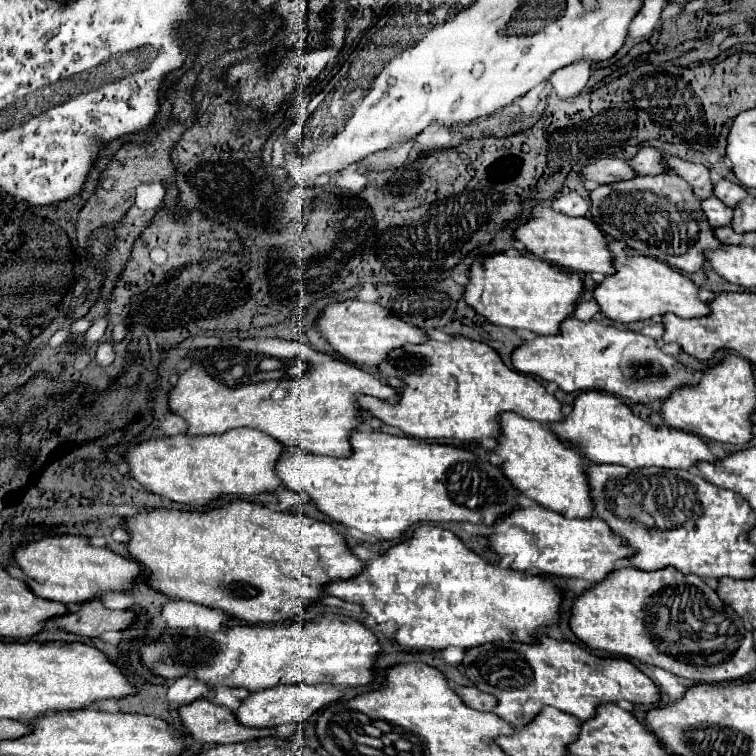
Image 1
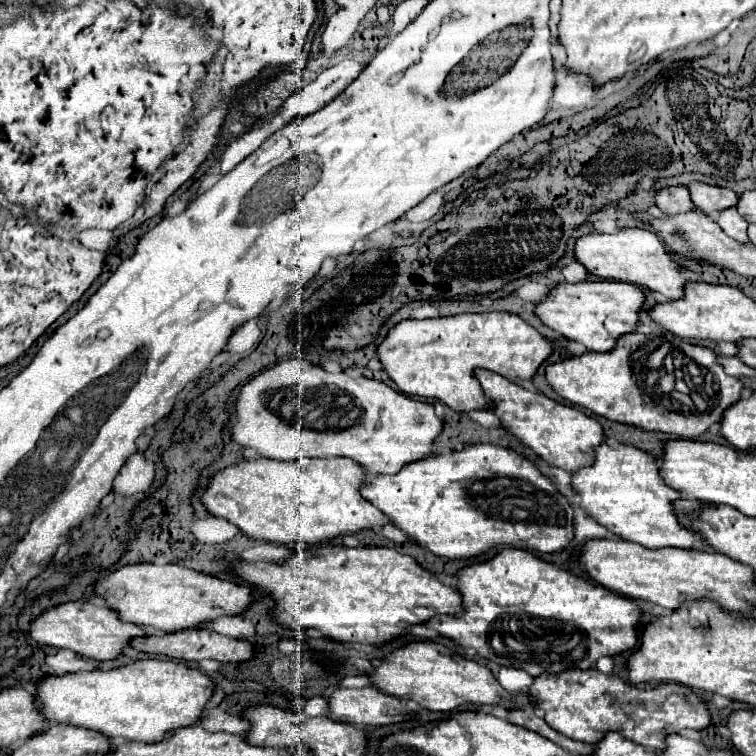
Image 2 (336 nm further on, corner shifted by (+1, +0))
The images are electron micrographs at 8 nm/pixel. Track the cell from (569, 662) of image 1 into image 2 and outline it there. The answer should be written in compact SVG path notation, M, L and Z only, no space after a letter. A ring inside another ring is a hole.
M568 668L558 674L540 674L534 678L528 696L554 730L586 744L594 744L604 732L614 730L640 746L662 750L664 736L680 728L704 730L710 724L710 714L692 688L674 682L640 688L626 684L616 674L602 674L596 668Z

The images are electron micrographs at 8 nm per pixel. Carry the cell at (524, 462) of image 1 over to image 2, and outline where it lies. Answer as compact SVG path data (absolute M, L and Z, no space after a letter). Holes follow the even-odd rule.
M602 442L594 448L594 462L572 472L572 488L580 498L580 508L624 540L636 542L644 548L704 548L704 542L696 538L696 534L678 524L670 502L680 498L680 494L664 484L654 458L640 448L628 444L610 446Z

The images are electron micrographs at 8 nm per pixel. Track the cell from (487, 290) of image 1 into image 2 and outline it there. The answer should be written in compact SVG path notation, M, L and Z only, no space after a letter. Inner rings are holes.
M584 280L578 284L556 284L544 300L534 308L540 322L568 340L584 344L594 352L608 352L620 334L632 332L638 322L638 308L642 306L644 294L638 286L628 282L608 280Z

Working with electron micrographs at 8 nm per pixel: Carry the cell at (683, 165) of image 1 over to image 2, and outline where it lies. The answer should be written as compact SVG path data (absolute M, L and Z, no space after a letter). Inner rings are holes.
M726 208L726 210L718 212L716 222L718 222L718 226L720 226L728 236L732 236L734 240L738 240L738 242L748 242L748 236L746 236L748 222L742 220L742 216L736 212L736 208Z

